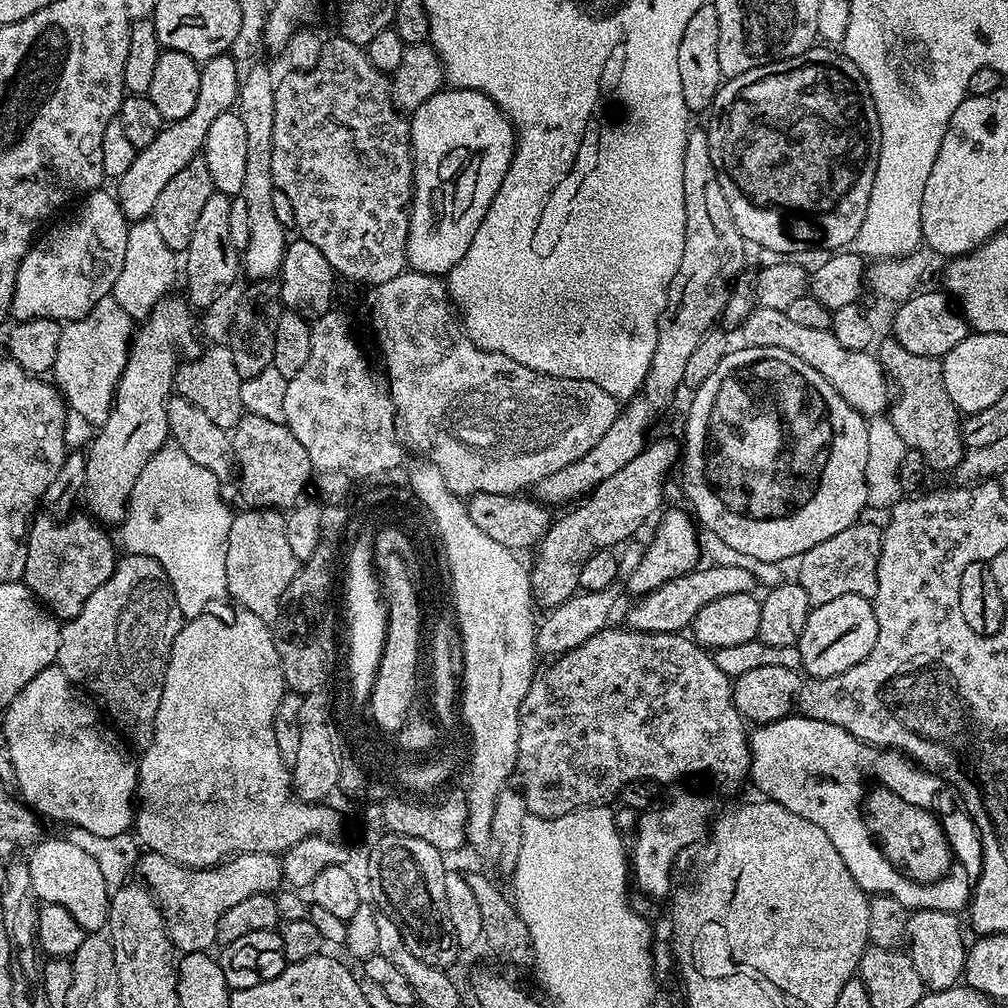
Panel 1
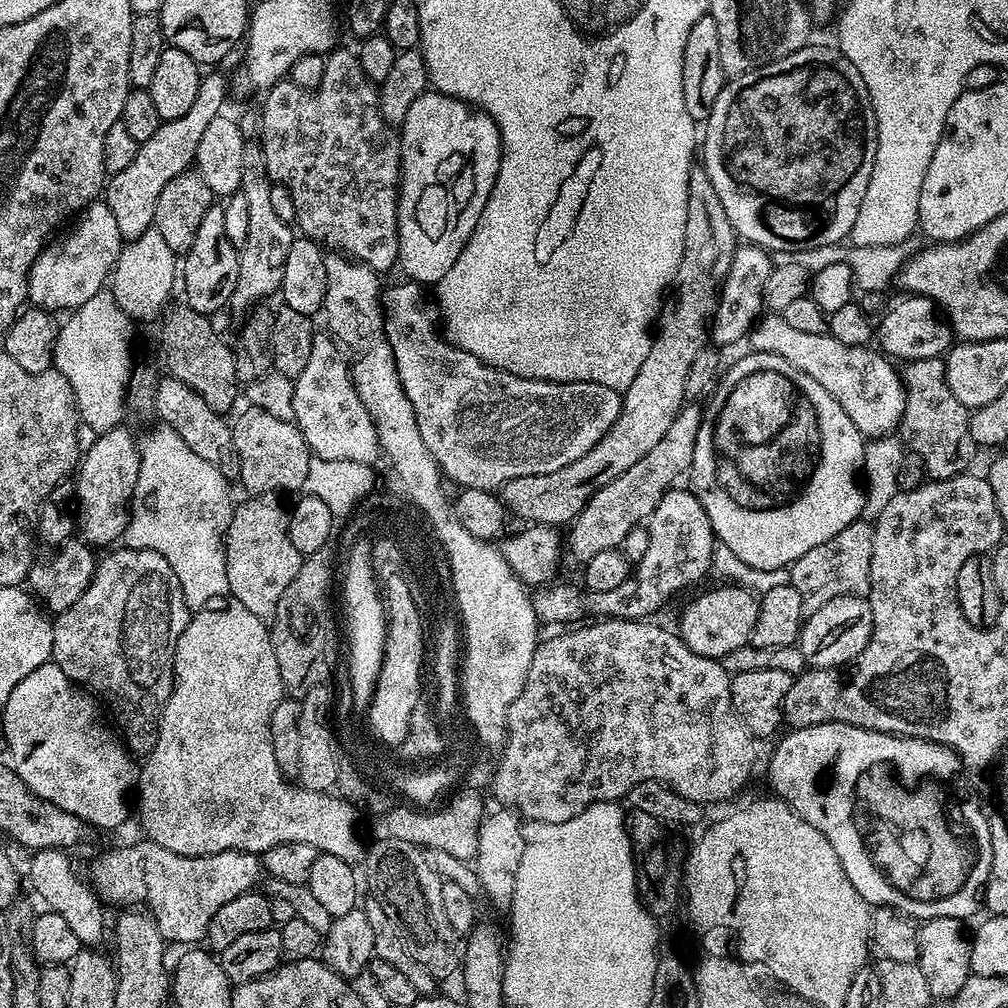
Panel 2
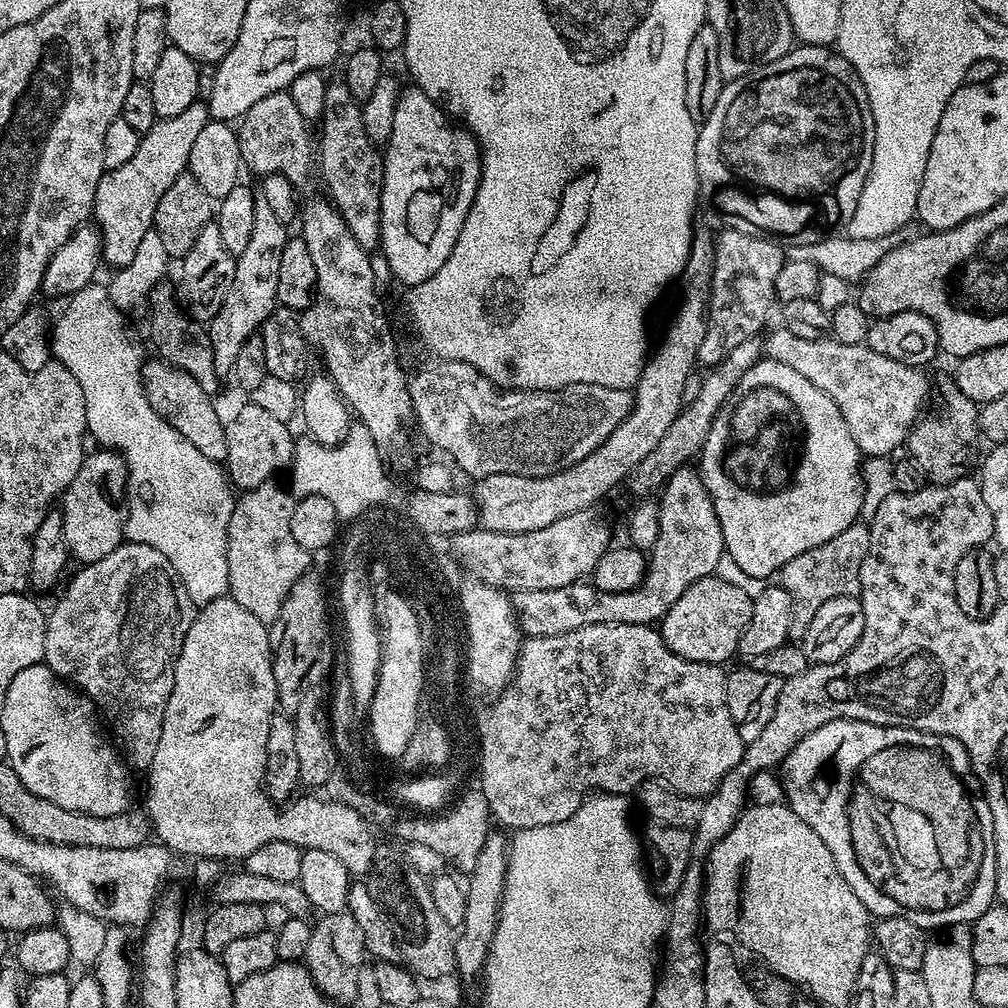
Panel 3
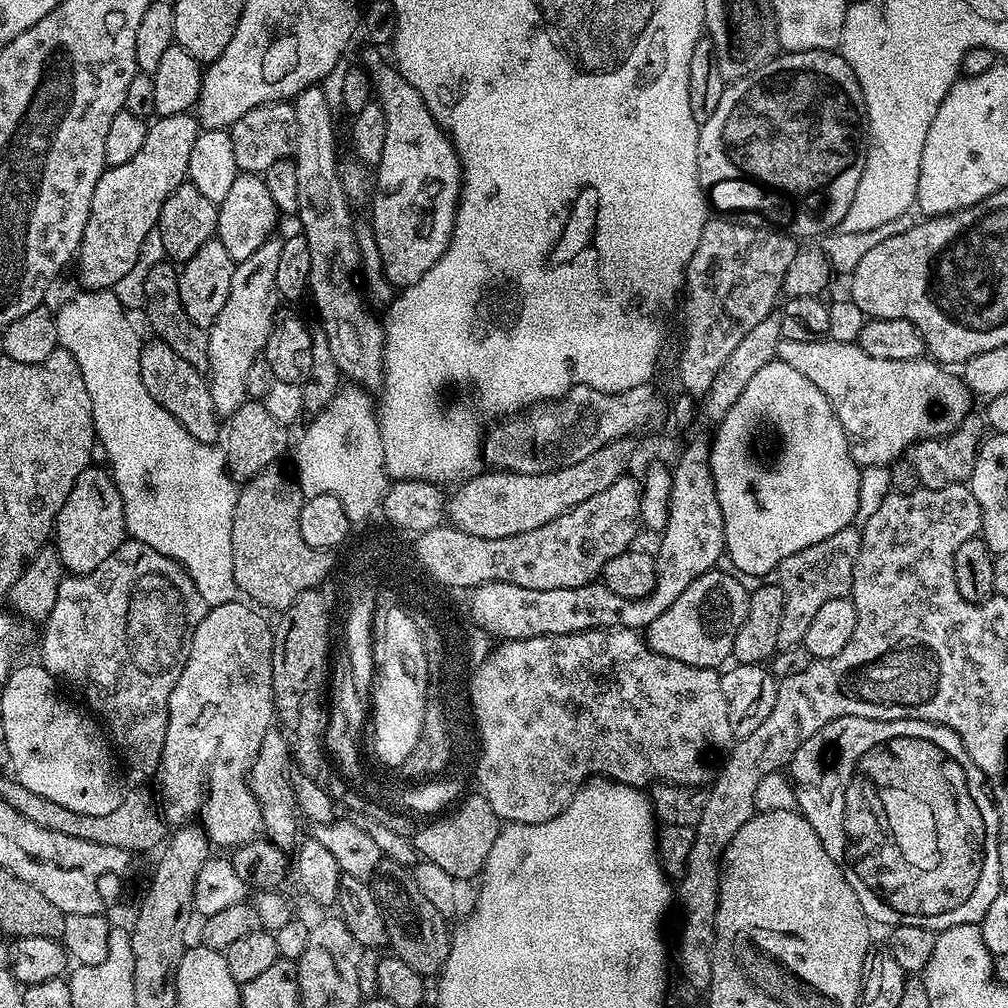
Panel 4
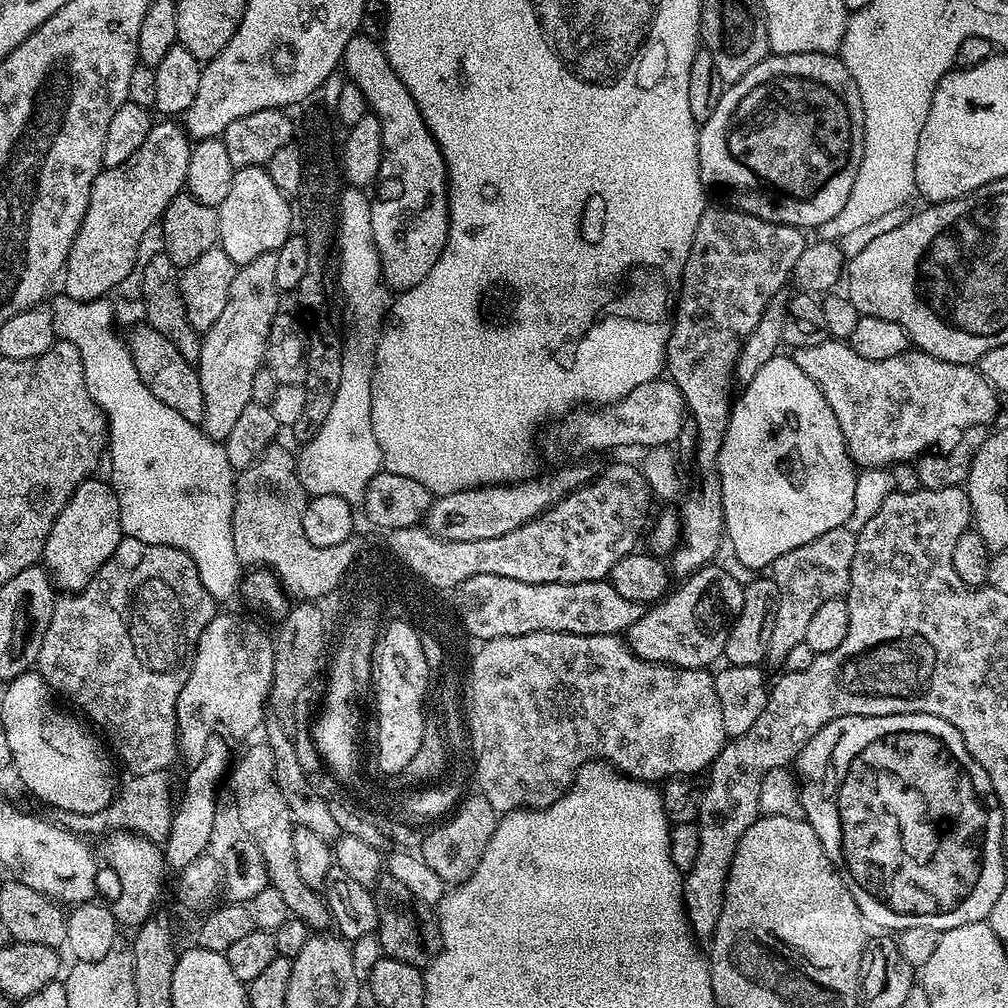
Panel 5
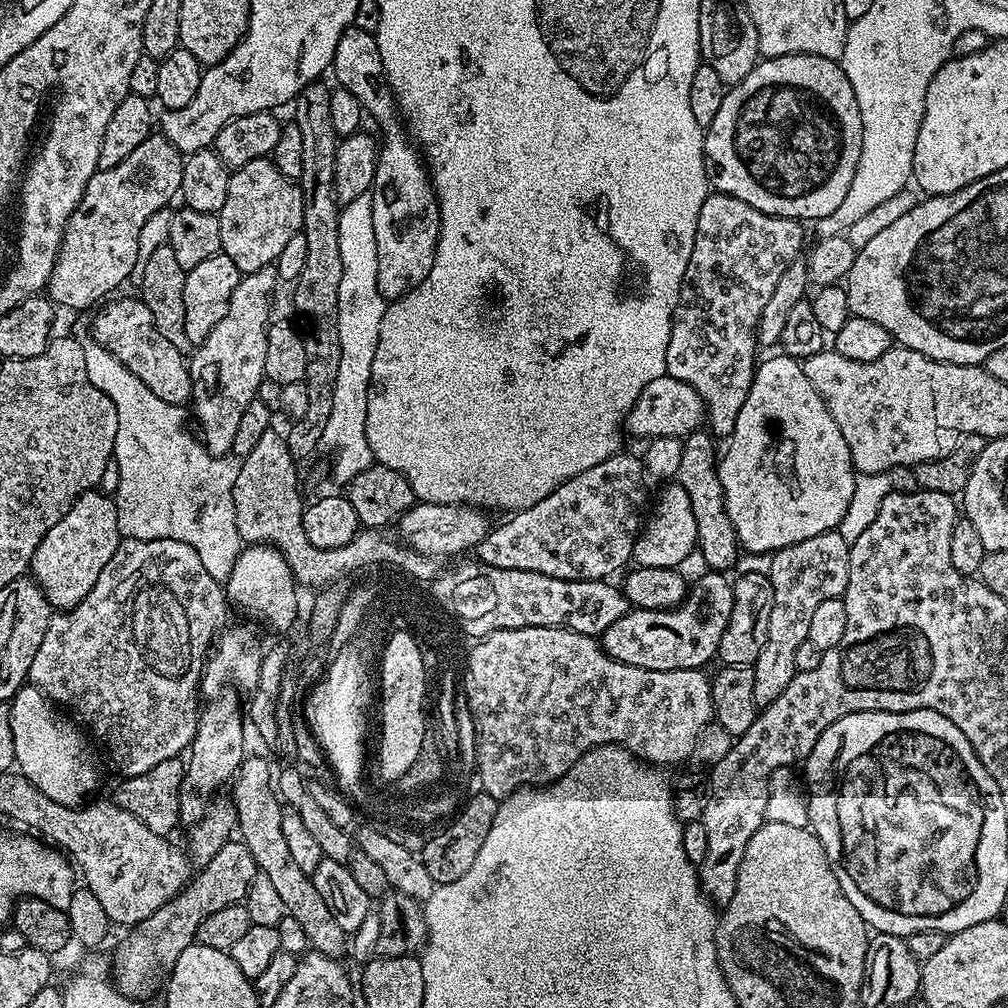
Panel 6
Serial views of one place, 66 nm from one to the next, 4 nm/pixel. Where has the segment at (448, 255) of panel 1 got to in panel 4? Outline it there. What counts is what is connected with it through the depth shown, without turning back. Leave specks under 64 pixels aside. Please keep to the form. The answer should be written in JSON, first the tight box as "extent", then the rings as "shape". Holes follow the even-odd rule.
{"extent":[359,46,462,290],"shape":[[[368,46],[365,49],[359,63],[368,73],[375,103],[380,104],[382,114],[386,114],[386,142],[382,145],[380,163],[374,168],[370,227],[378,242],[378,254],[382,258],[386,278],[393,289],[399,290],[418,283],[422,274],[426,274],[430,266],[434,266],[434,262],[438,262],[438,258],[442,258],[442,254],[448,249],[456,221],[462,173],[452,137],[438,126],[438,122],[434,122],[434,114],[430,114],[426,102],[422,102],[422,94],[418,94],[418,90],[414,90],[414,86],[410,86],[410,82],[400,76],[400,71],[389,63],[386,56],[384,61],[384,56],[380,53],[383,51],[379,47]]]}

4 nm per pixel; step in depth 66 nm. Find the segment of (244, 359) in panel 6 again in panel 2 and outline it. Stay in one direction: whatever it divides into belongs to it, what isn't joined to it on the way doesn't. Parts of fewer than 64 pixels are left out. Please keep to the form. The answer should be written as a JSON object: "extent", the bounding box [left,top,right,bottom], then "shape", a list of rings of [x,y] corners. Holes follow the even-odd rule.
{"extent":[230,142,294,313],"shape":[[[252,142],[242,154],[242,182],[239,195],[246,198],[246,210],[250,219],[246,222],[246,242],[238,249],[238,286],[230,301],[231,311],[247,313],[253,306],[259,305],[267,296],[276,296],[280,291],[282,270],[286,266],[286,254],[294,239],[292,224],[282,222],[270,203],[270,190],[274,187],[270,174],[266,170],[266,158],[259,143]]]}

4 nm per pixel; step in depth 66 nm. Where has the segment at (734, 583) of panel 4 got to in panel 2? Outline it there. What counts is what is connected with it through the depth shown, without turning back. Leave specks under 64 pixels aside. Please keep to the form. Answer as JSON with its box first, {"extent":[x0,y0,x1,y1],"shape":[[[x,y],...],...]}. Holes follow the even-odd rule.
{"extent":[678,584,760,660],"shape":[[[728,584],[725,588],[712,588],[696,597],[684,610],[680,618],[678,632],[684,644],[688,645],[692,653],[702,654],[708,659],[720,660],[730,650],[738,650],[750,643],[754,622],[758,622],[758,610],[760,609],[759,599],[751,596],[744,588],[735,588]]]}

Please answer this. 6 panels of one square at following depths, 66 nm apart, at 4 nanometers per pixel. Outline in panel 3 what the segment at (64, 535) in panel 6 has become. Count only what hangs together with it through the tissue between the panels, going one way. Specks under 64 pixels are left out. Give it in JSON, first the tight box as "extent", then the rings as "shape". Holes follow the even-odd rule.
{"extent":[62,450,128,565],"shape":[[[99,450],[85,456],[78,474],[74,474],[74,482],[62,493],[62,511],[64,514],[64,533],[68,543],[68,551],[73,561],[80,560],[81,565],[93,564],[106,554],[110,554],[117,546],[125,543],[124,518],[126,515],[126,493],[128,491],[128,468],[123,458],[115,450]]]}

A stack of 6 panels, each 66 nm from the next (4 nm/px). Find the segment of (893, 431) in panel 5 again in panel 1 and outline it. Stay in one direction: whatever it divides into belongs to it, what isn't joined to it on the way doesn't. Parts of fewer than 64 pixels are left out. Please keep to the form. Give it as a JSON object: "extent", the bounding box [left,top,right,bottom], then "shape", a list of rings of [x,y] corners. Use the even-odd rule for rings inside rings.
{"extent":[739,306,890,418],"shape":[[[759,306],[753,307],[739,326],[739,343],[745,348],[761,348],[762,346],[778,346],[778,350],[786,350],[794,354],[794,358],[802,358],[806,366],[814,366],[838,394],[855,412],[865,418],[876,418],[890,404],[890,381],[880,368],[879,359],[871,351],[854,352],[839,345],[831,330],[813,330],[795,324],[782,310],[770,310]]]}

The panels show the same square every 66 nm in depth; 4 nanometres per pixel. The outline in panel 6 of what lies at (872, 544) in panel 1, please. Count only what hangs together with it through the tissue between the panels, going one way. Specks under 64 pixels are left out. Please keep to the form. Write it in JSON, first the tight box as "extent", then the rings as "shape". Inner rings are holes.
{"extent":[754,530,850,709],"shape":[[[839,530],[814,534],[806,542],[777,548],[771,553],[772,565],[766,574],[774,586],[774,607],[770,610],[770,627],[766,630],[766,646],[758,654],[754,670],[754,702],[757,709],[766,707],[796,676],[794,653],[810,634],[810,617],[821,602],[841,598],[850,578],[850,546]]]}

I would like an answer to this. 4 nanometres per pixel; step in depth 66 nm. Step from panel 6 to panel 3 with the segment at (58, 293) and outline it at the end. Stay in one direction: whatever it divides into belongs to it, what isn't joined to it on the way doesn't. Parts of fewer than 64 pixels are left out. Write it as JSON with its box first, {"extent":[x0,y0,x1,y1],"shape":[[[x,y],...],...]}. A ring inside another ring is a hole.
{"extent":[92,102,209,270],"shape":[[[204,102],[186,106],[182,114],[157,119],[155,126],[141,135],[134,158],[129,158],[122,166],[105,171],[104,177],[98,182],[92,207],[105,265],[113,264],[113,269],[119,270],[134,262],[134,253],[138,251],[142,238],[153,231],[154,210],[158,210],[162,194],[174,186],[174,178],[185,175],[190,146],[194,146],[198,133],[202,126],[208,124],[209,119],[208,106]]]}

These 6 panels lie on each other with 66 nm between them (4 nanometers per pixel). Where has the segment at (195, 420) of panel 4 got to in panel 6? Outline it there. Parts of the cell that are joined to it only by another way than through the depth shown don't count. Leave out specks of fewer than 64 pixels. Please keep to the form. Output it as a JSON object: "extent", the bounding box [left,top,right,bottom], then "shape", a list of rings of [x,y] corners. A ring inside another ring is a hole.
{"extent":[91,299,192,405],"shape":[[[109,299],[95,309],[91,339],[110,350],[110,354],[130,370],[130,374],[142,378],[142,382],[162,398],[162,402],[187,405],[192,398],[192,375],[186,367],[185,353],[175,348],[163,334],[158,334],[158,326],[154,326],[154,318],[143,300],[116,299]]]}

